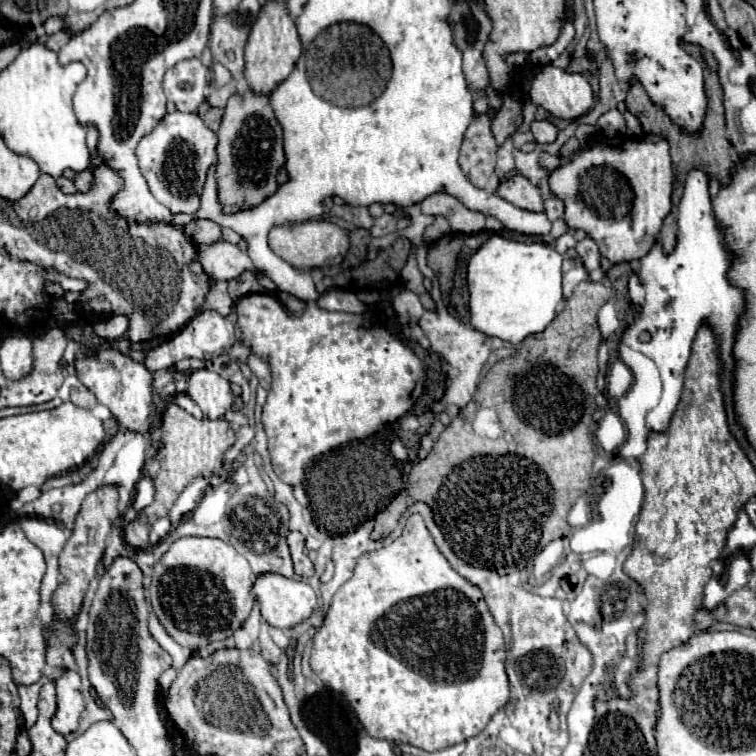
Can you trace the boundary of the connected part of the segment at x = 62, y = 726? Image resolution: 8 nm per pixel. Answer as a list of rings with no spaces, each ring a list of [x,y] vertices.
[[[65,669],[59,679],[55,679],[57,687],[57,713],[53,715],[53,729],[61,735],[73,733],[79,727],[81,713],[85,709],[85,699],[81,695],[81,679],[77,671]]]

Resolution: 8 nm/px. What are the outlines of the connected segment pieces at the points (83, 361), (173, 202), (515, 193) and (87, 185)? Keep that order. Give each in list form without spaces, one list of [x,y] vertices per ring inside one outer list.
[[[83,349],[75,361],[79,381],[95,393],[97,401],[111,409],[121,427],[129,431],[149,431],[149,417],[153,415],[153,377],[141,365],[115,349],[99,349],[95,355],[87,355]]]
[[[167,113],[161,123],[141,139],[137,159],[153,197],[173,213],[193,215],[199,209],[199,197],[207,169],[217,161],[217,135],[203,123],[197,113]]]
[[[523,175],[503,179],[499,183],[499,187],[495,189],[495,193],[519,209],[543,211],[543,199],[539,195],[539,189],[535,185],[531,185],[531,181]]]
[[[81,171],[81,173],[77,173],[77,177],[73,179],[73,183],[75,183],[75,187],[79,189],[79,191],[89,191],[91,189],[91,171]]]

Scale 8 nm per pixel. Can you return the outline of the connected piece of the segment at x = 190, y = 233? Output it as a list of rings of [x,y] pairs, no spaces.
[[[193,219],[189,225],[185,225],[185,235],[199,245],[211,245],[221,241],[221,227],[207,219]]]

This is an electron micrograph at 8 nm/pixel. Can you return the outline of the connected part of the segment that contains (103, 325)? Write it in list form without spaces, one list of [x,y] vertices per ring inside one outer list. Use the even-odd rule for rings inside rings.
[[[107,317],[105,321],[99,321],[93,327],[93,331],[95,331],[95,335],[111,341],[111,339],[121,337],[125,333],[127,325],[129,325],[129,319],[127,317]]]

